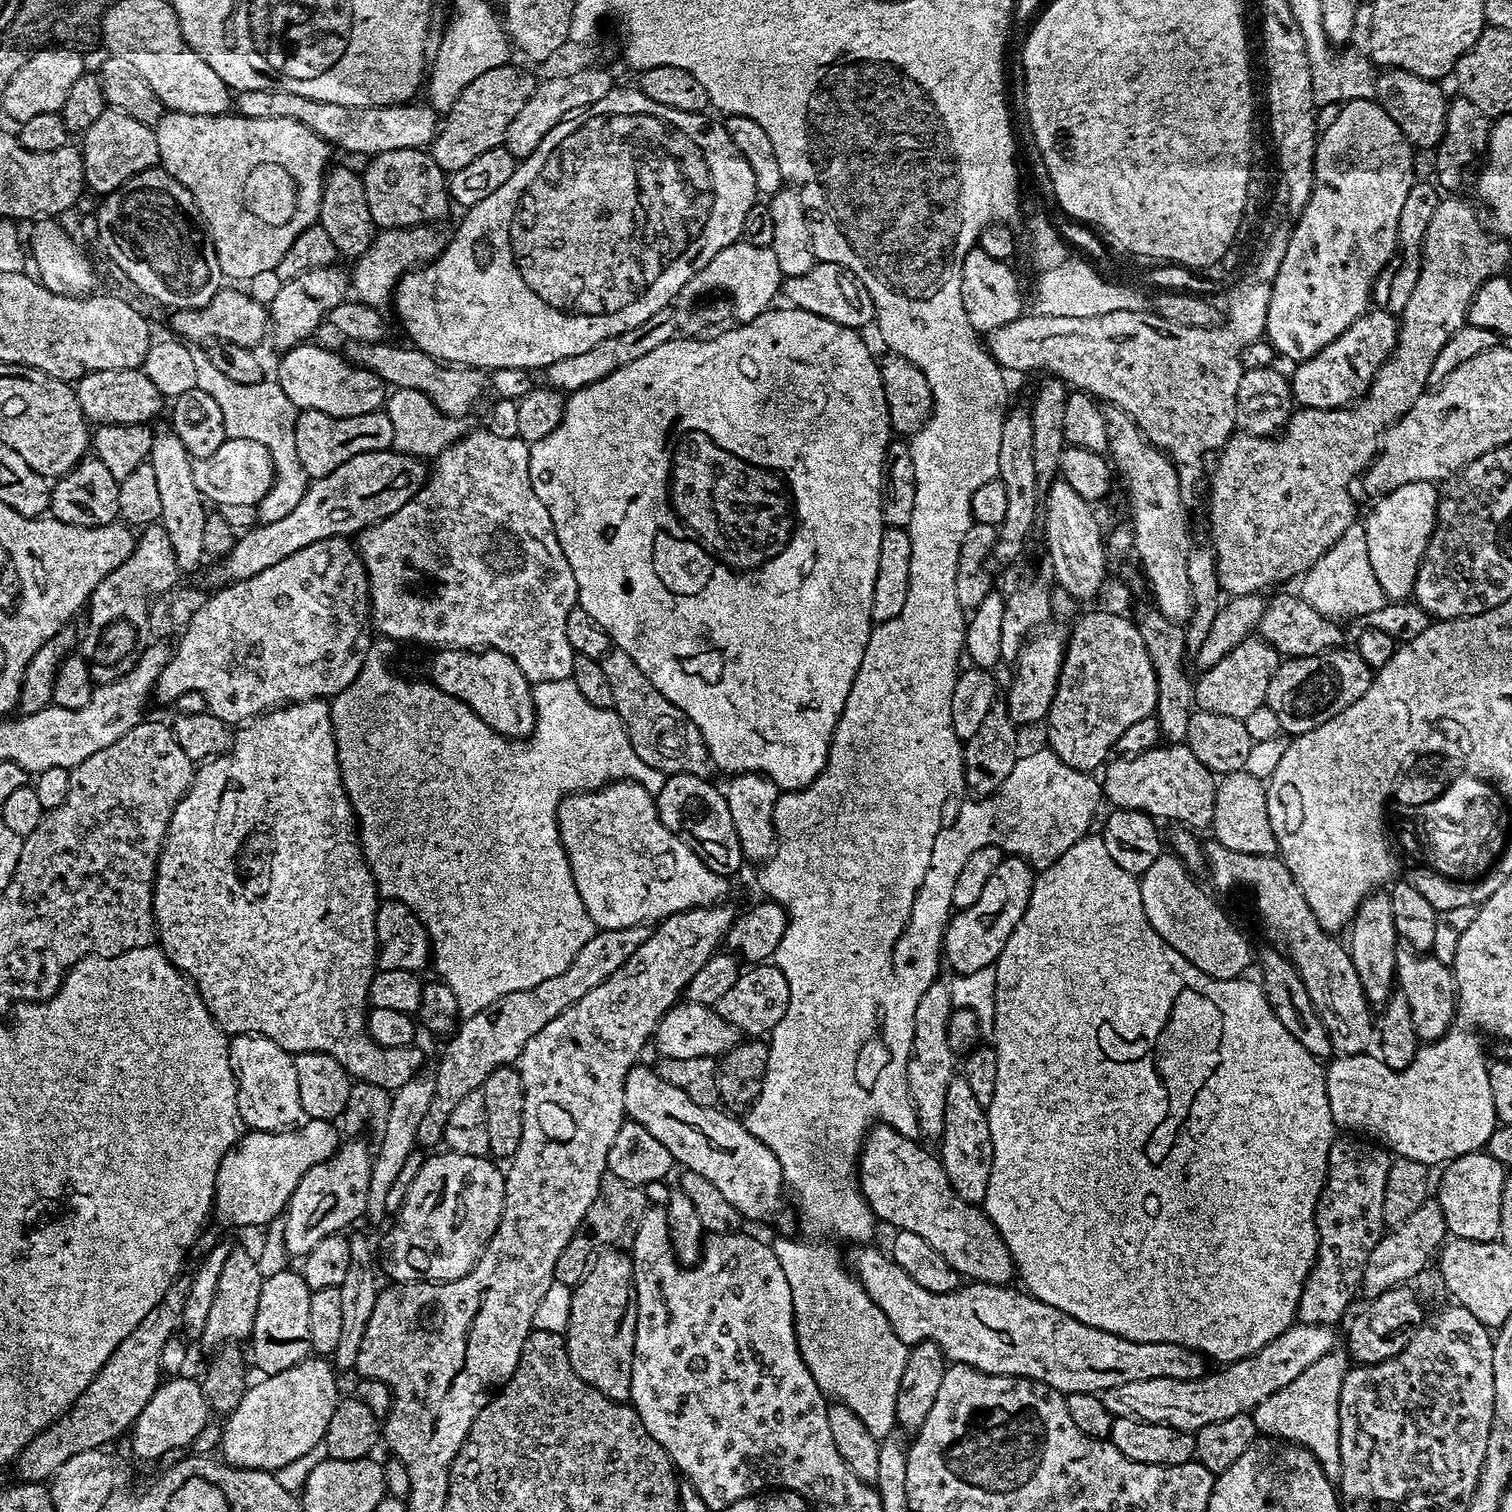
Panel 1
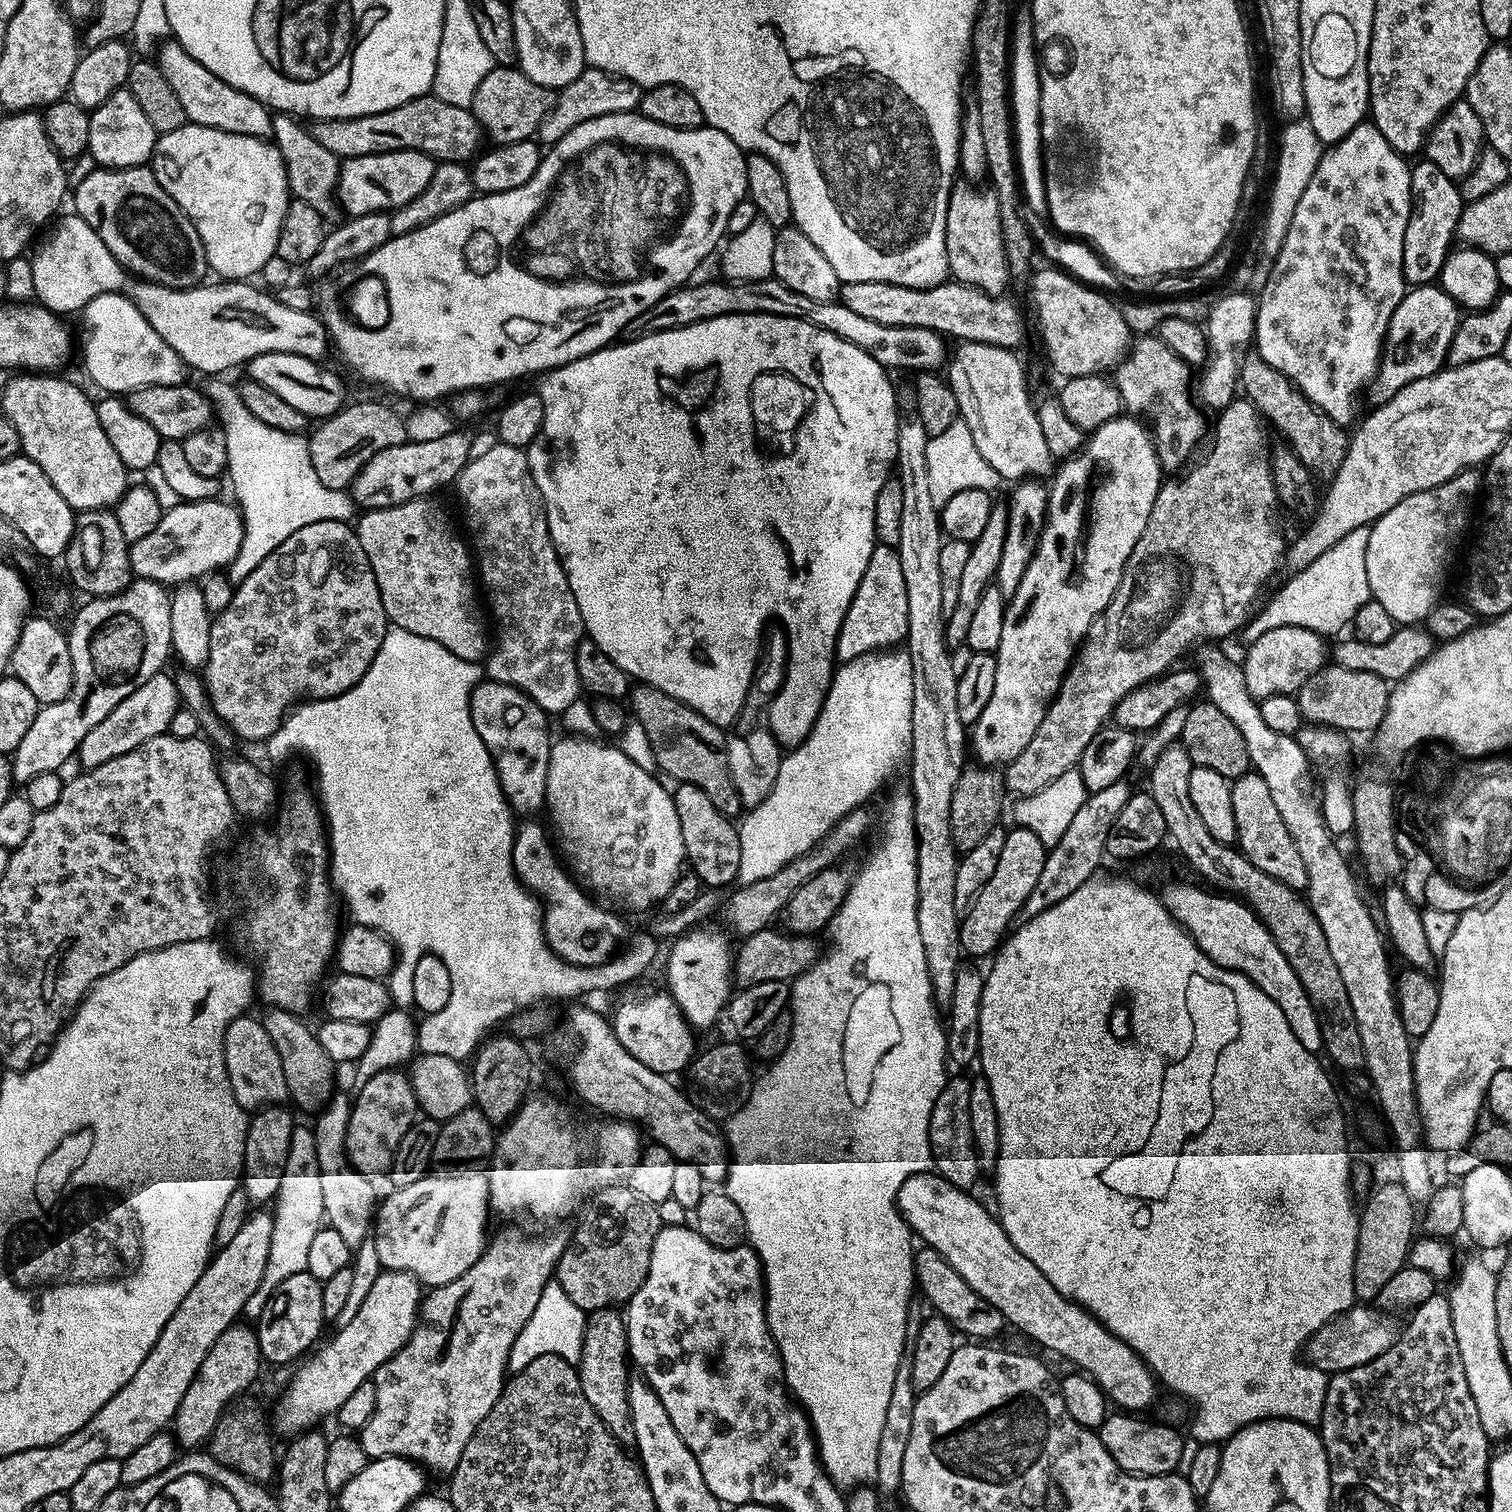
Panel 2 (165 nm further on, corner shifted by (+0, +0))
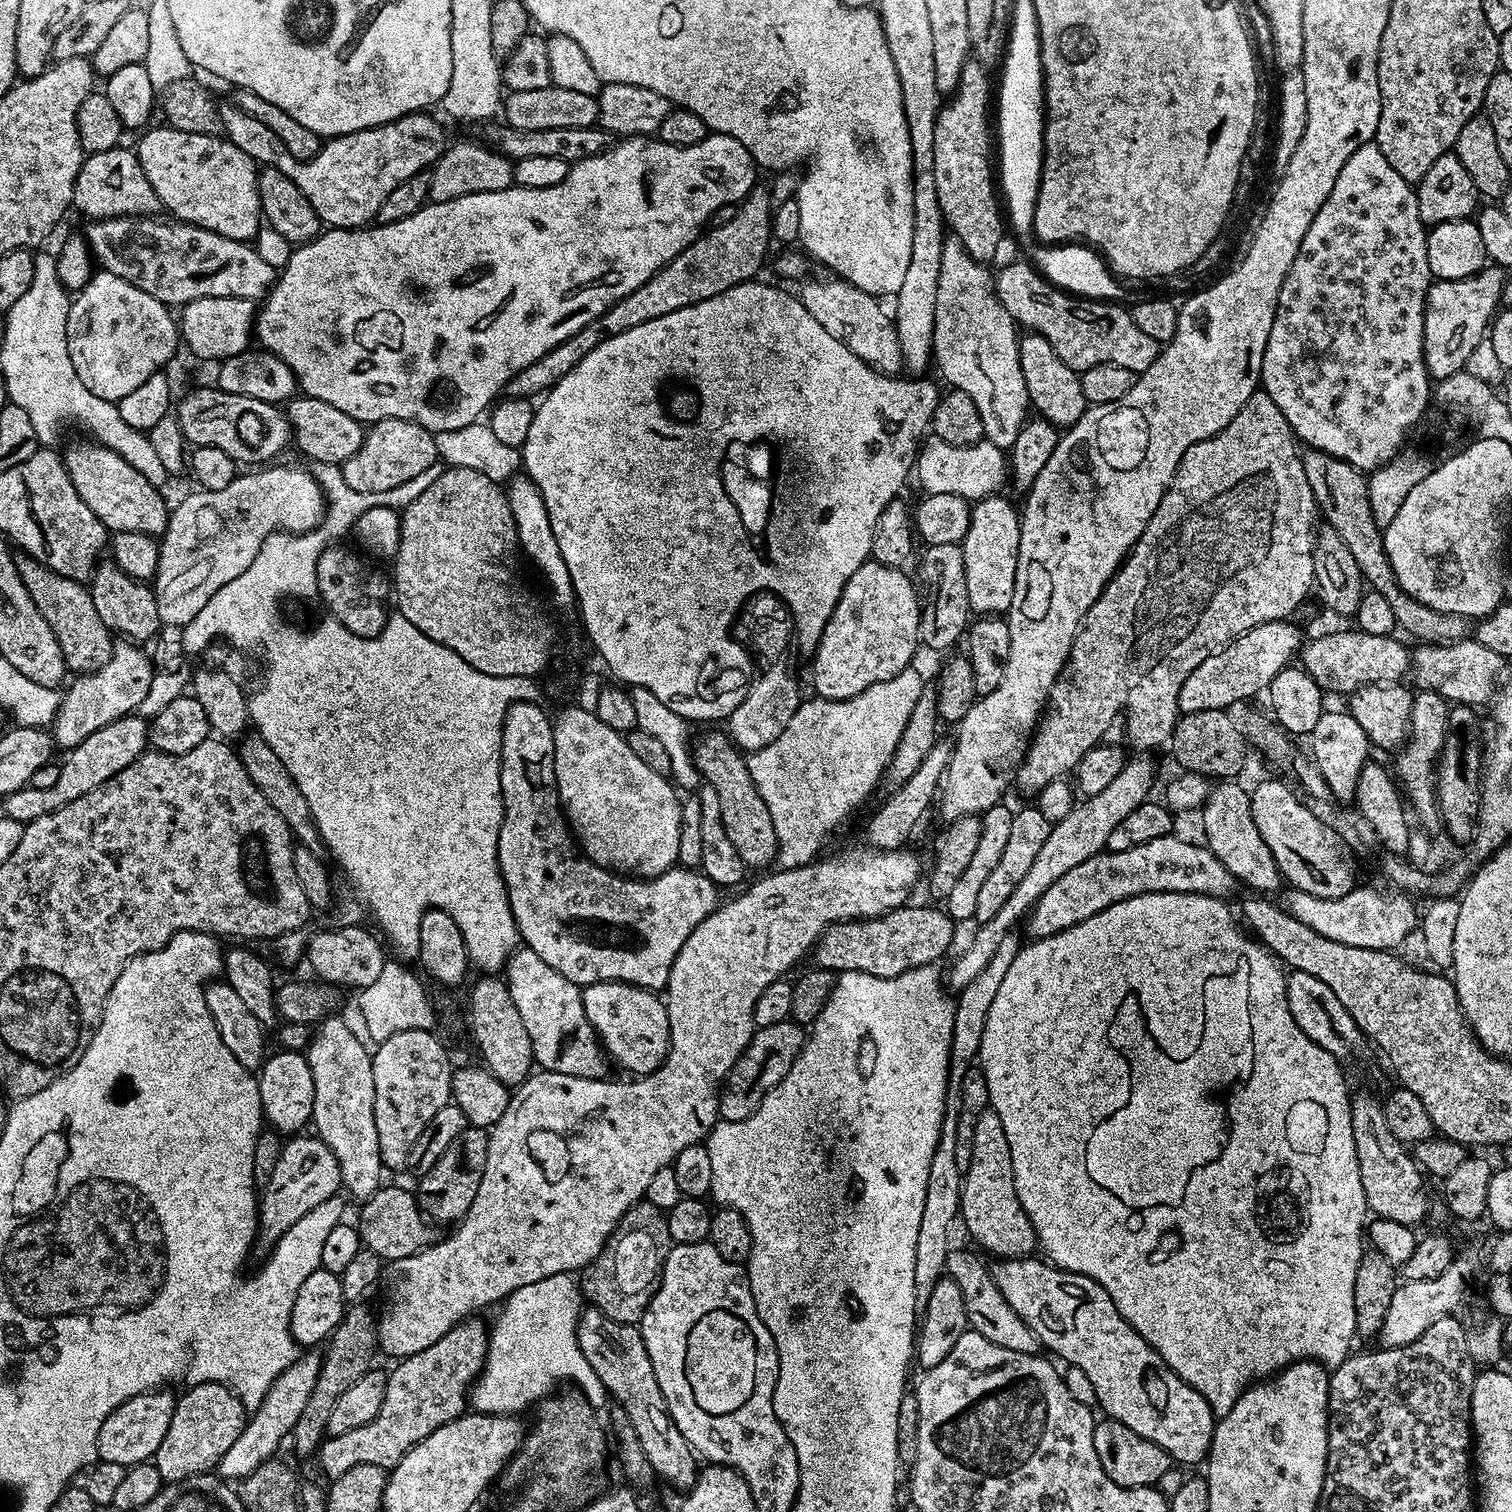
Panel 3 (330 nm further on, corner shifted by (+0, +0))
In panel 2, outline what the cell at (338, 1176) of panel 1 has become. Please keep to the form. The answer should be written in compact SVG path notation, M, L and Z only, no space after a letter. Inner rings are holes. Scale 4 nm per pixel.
M391 1070L376 1074L366 1082L366 1086L363 1086L360 1092L355 1093L351 1101L345 1146L350 1164L359 1172L387 1173L392 1167L398 1142L402 1142L402 1134L406 1134L406 1130L410 1130L410 1126L417 1119L418 1105L412 1081L405 1073L403 1076L402 1072Z

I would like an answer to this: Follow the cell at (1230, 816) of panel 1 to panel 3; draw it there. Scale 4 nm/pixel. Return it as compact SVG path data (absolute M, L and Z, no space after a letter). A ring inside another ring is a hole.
M1264 780L1250 792L1254 826L1258 826L1258 834L1262 834L1262 842L1270 846L1270 854L1274 854L1274 862L1278 866L1281 877L1289 880L1292 888L1302 890L1306 894L1314 894L1318 898L1342 898L1350 889L1357 887L1358 880L1352 873L1352 852L1348 844L1328 824L1323 824L1286 785L1280 780Z

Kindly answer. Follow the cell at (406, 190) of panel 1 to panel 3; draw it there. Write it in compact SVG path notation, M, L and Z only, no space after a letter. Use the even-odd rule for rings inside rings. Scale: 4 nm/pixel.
M228 102L220 108L226 139L257 165L282 170L282 174L306 194L306 202L314 206L320 221L333 228L362 228L375 221L378 206L386 202L394 186L406 182L406 178L421 170L431 169L439 160L446 147L444 128L428 115L432 114L424 110L412 112L377 128L325 139L314 158L296 160L270 126L258 122L258 118L246 114L235 103Z

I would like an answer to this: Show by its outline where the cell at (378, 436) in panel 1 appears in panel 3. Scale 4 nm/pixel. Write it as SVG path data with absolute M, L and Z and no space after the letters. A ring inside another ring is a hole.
M402 418L375 421L365 431L362 446L342 465L344 480L353 490L384 491L417 477L438 460L433 433L421 424Z

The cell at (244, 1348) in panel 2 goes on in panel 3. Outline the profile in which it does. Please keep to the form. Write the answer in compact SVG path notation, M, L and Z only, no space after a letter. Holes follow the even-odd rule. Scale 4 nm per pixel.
M194 1384L187 1391L184 1397L181 1395L177 1399L176 1413L170 1418L166 1438L162 1438L162 1446L158 1446L154 1457L158 1474L164 1482L188 1482L199 1472L208 1472L211 1468L213 1471L222 1454L234 1446L234 1438L242 1434L246 1423L244 1403L225 1384Z

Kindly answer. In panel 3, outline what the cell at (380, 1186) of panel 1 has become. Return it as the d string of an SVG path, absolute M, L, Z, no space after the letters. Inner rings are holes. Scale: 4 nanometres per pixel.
M308 1350L305 1354L297 1355L296 1360L274 1378L274 1382L268 1390L266 1396L262 1398L260 1405L251 1413L250 1419L245 1423L242 1434L234 1438L234 1446L222 1454L218 1465L218 1472L221 1472L228 1480L243 1481L248 1476L277 1455L276 1447L285 1439L286 1441L292 1435L292 1428L298 1422L302 1414L303 1407L306 1406L306 1398L310 1396L310 1390L314 1388L314 1382L318 1380L320 1373L321 1357L316 1356L315 1351Z

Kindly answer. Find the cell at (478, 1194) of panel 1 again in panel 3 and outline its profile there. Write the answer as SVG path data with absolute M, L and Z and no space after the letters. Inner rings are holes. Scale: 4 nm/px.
M381 1186L359 1207L360 1243L363 1247L374 1250L374 1254L378 1254L381 1261L391 1262L398 1258L412 1256L421 1248L427 1248L433 1243L434 1235L432 1236L431 1228L433 1225L426 1219L417 1197L413 1193L411 1196L404 1188Z

